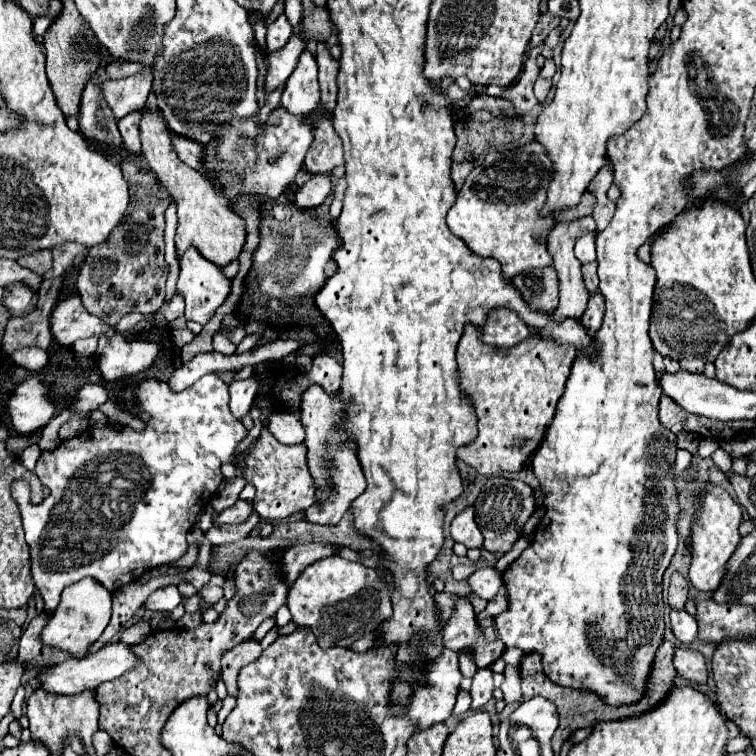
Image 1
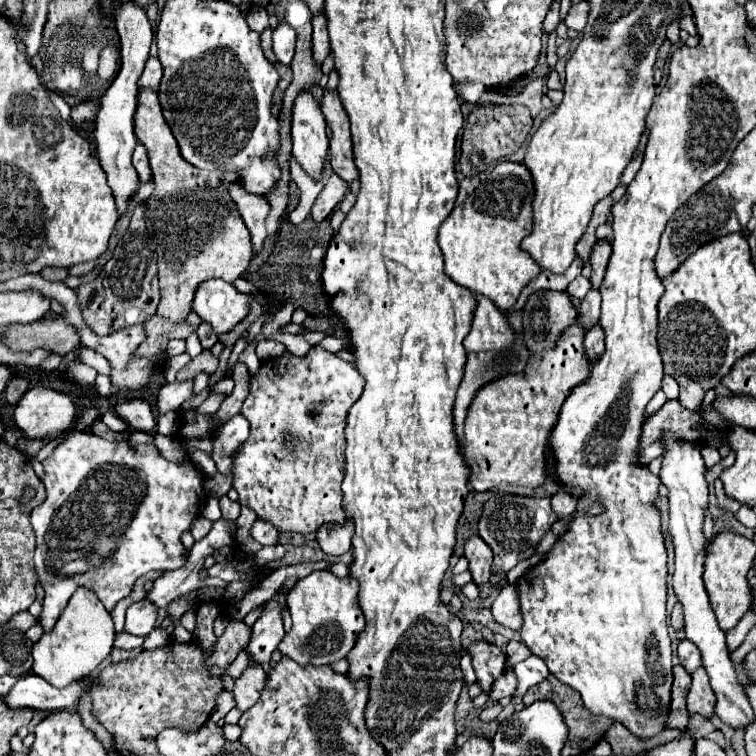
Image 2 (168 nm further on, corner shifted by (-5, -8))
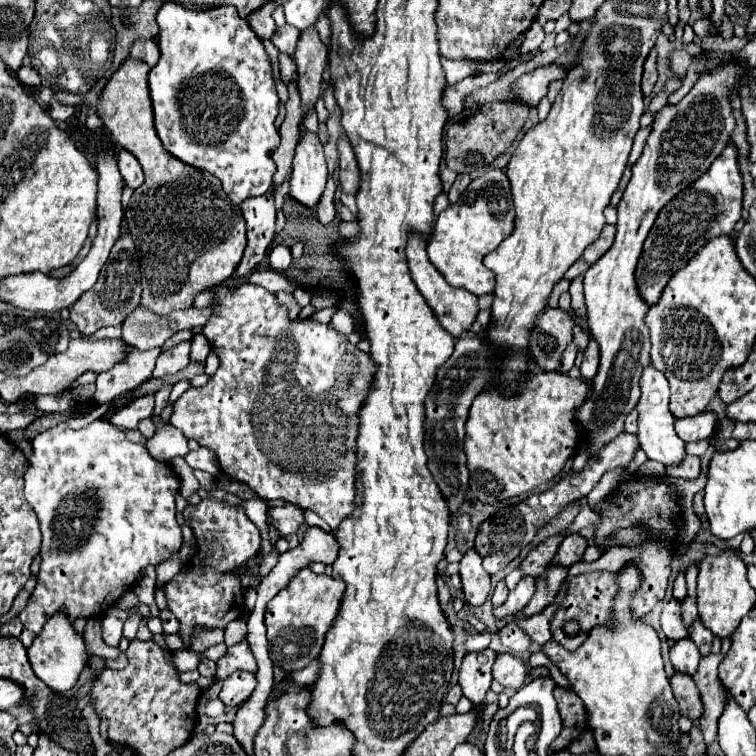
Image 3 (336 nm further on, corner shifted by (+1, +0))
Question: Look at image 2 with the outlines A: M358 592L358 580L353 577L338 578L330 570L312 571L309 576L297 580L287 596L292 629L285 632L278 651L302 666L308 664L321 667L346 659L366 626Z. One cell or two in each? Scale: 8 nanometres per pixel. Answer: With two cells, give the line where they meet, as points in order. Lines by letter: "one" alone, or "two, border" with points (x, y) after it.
A: one

